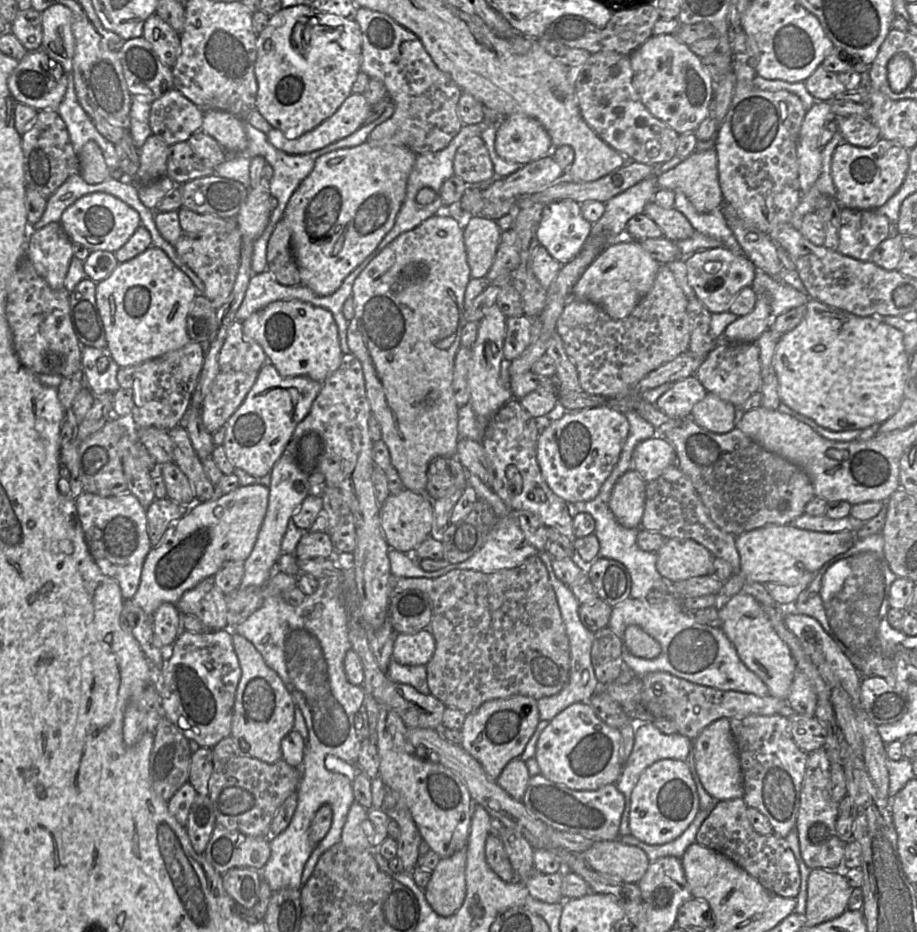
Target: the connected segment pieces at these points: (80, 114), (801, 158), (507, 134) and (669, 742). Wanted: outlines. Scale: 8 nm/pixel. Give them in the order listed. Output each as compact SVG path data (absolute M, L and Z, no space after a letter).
M72 73L67 76L67 90L57 108L57 113L66 124L75 153L79 155L88 141L94 141L100 147L111 175L111 171L116 171L119 168L115 144L105 139L96 129L92 119L77 100Z
M816 100L805 114L796 148L801 194L807 193L820 176L822 149L818 140L824 125L832 119L836 116L827 101Z
M512 114L498 123L495 149L508 162L525 165L550 154L553 148L549 134L535 118Z
M638 722L635 726L634 745L633 745L632 752L628 760L624 764L620 777L616 782L617 789L623 794L625 799L625 806L624 806L624 810L619 825L619 836L631 835L629 829L631 793L638 782L640 775L650 765L652 765L653 763L661 759L677 759L677 760L687 762L692 777L696 784L696 788L699 796L699 808L707 809L710 805L712 805L714 798L705 790L695 768L693 740L679 733L664 734L660 730L658 730L652 722Z

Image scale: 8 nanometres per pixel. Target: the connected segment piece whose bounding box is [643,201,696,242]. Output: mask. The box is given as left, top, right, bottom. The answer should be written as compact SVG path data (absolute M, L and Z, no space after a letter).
M655 202L646 204L644 211L663 231L663 236L674 242L690 238L695 229L689 220L675 208L662 208Z

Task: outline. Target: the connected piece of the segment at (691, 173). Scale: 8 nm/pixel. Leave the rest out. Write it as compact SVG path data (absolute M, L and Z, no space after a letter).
M715 148L694 151L675 168L655 175L657 188L682 190L700 213L722 208L724 197L719 185Z

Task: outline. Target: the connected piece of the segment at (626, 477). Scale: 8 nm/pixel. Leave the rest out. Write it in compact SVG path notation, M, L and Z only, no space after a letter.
M634 469L621 475L610 495L609 507L626 528L641 528L646 499L646 483Z

